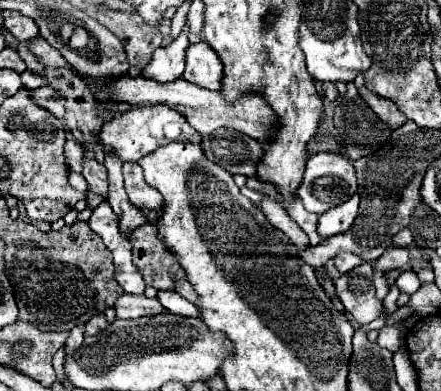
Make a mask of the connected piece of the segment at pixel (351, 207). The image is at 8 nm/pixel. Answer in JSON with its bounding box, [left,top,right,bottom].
[318,194,358,240]

